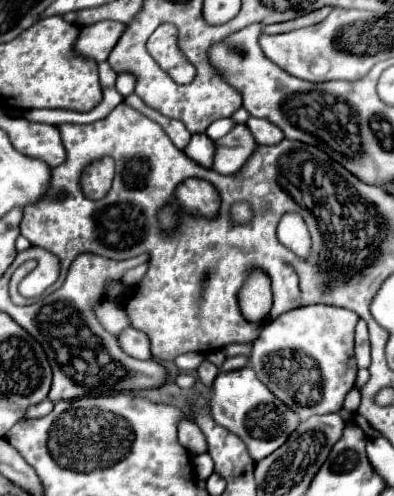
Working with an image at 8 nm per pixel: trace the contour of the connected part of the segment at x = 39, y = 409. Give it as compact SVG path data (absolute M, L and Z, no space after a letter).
M43 400L43 402L35 404L35 406L31 406L25 416L27 416L27 418L41 418L41 416L49 414L51 410L53 410L53 402L51 402L51 400Z

